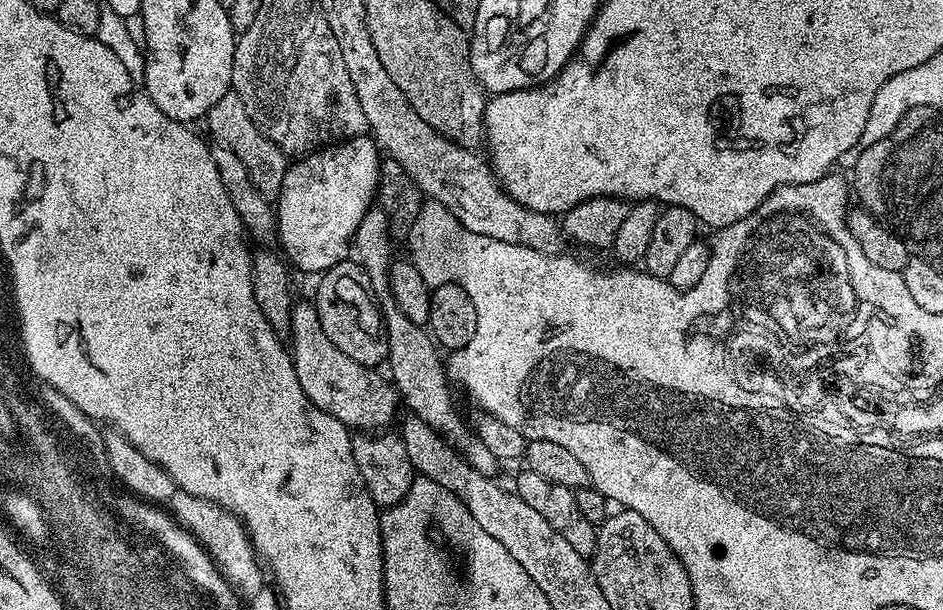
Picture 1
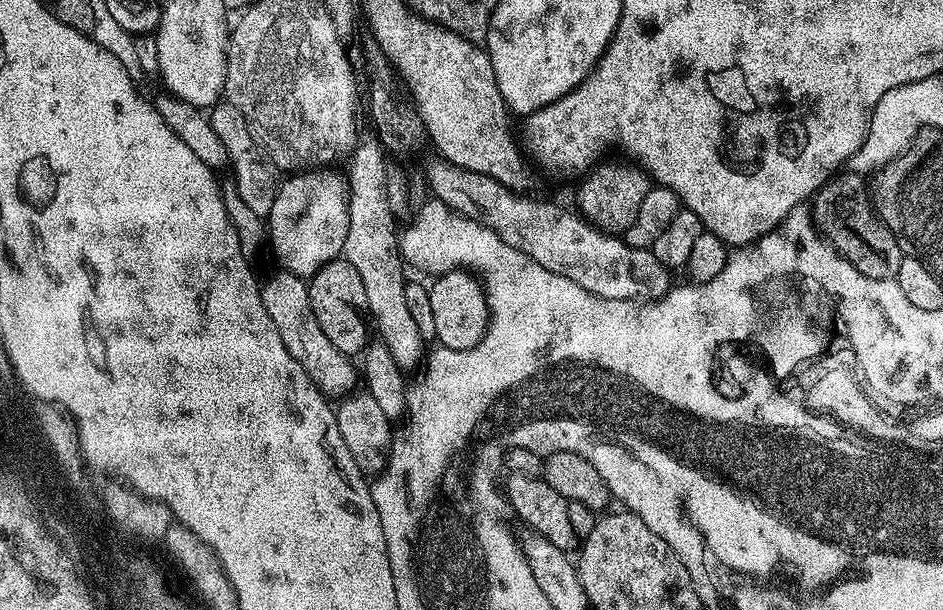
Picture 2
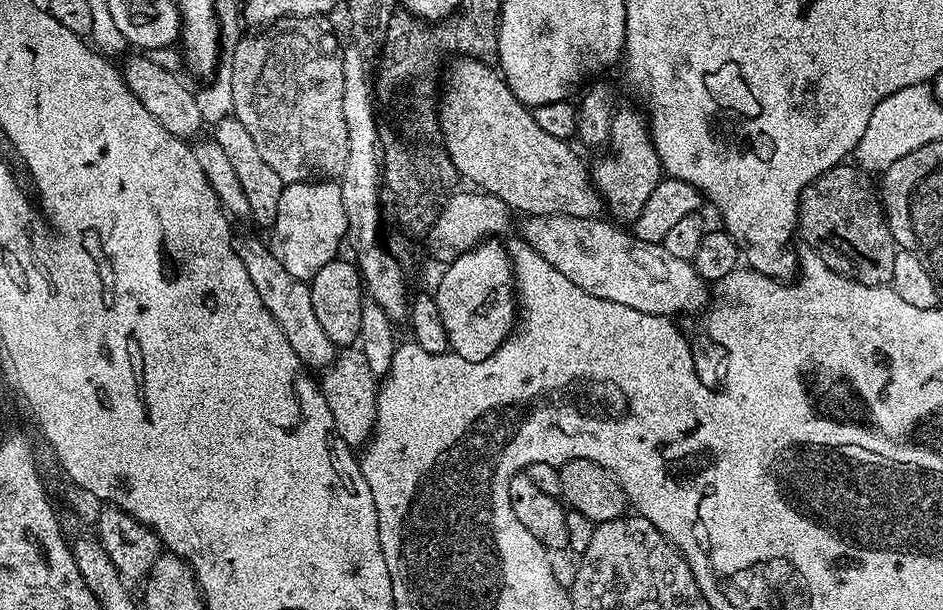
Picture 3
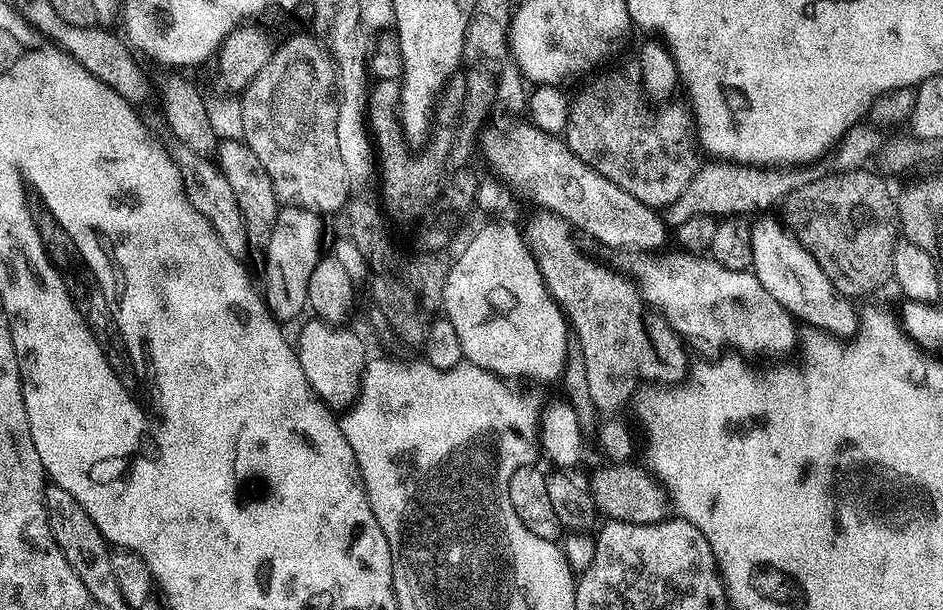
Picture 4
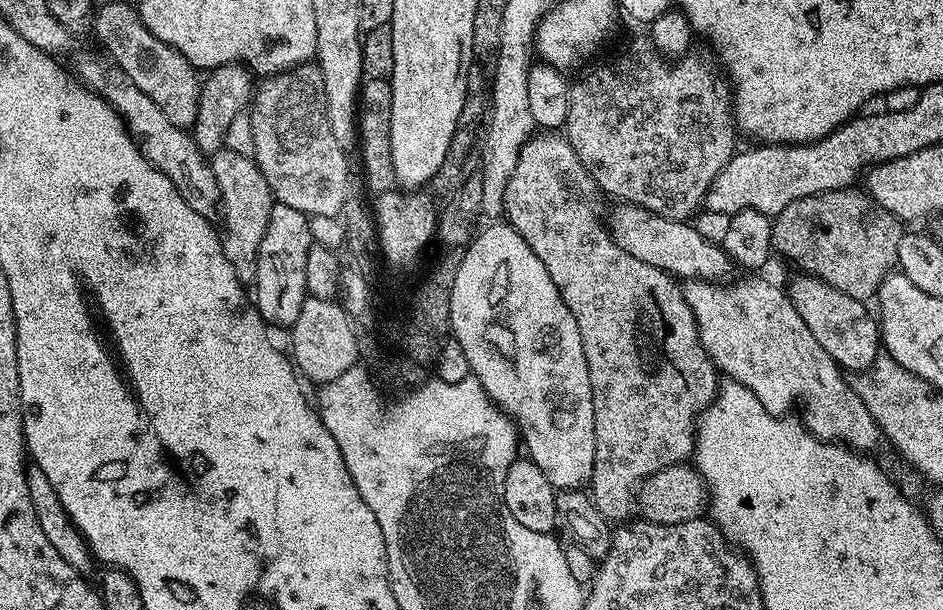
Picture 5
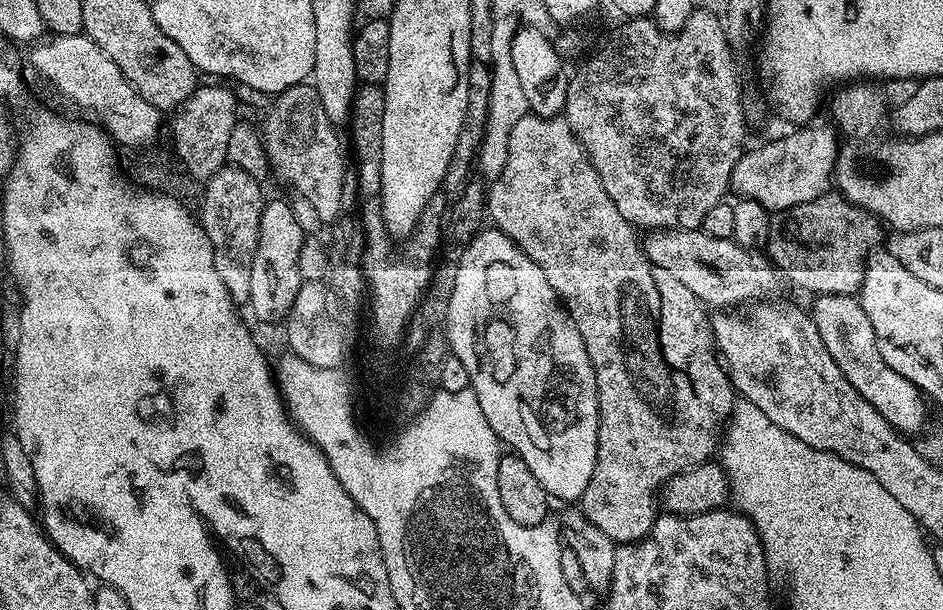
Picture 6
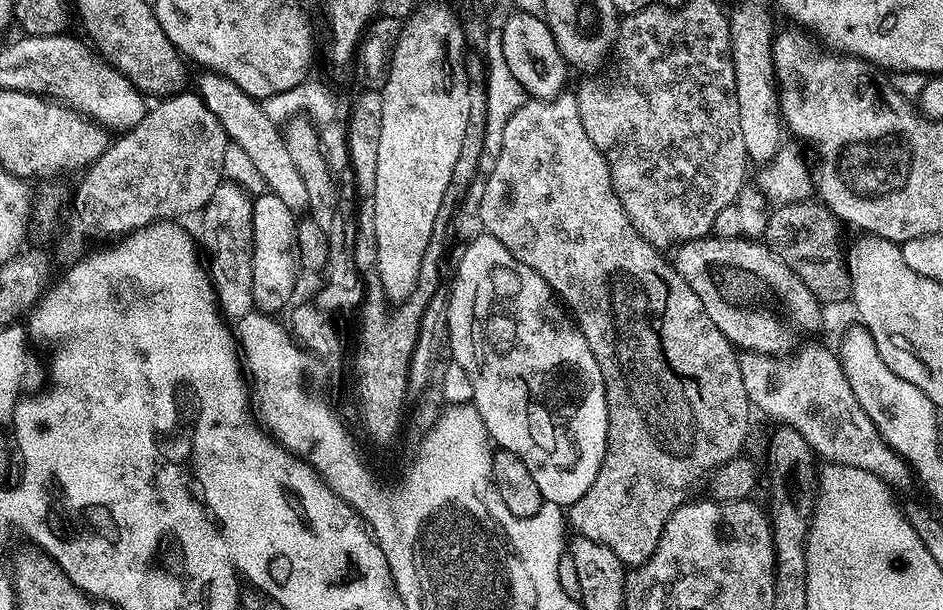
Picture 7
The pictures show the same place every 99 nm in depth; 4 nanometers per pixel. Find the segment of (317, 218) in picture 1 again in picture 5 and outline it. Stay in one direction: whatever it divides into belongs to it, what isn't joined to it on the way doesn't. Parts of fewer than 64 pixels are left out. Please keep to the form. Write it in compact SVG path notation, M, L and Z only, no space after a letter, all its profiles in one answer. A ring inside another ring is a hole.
M273 203L272 213L270 214L270 226L266 226L266 238L262 238L262 246L258 250L258 262L256 263L256 278L254 281L254 289L256 288L256 296L254 292L254 303L257 312L260 313L261 318L264 319L265 325L273 326L277 324L278 327L287 329L296 319L302 310L304 301L308 296L308 287L306 286L306 254L310 254L313 246L313 239L311 236L310 226L308 225L309 217L304 213L294 210L294 206L286 206L285 204Z

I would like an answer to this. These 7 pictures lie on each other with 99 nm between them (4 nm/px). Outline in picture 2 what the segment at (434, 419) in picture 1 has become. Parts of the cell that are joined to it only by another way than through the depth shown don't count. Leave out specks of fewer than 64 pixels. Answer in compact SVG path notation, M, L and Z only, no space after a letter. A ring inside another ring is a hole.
M379 143L357 144L356 151L347 161L346 183L348 186L348 229L342 253L343 259L358 270L362 277L362 286L366 290L368 314L378 335L379 343L384 344L394 358L397 366L403 370L421 367L426 356L426 342L418 330L418 322L406 306L406 265L400 255L400 236L396 224L398 218L390 210L390 198L386 198L385 149Z

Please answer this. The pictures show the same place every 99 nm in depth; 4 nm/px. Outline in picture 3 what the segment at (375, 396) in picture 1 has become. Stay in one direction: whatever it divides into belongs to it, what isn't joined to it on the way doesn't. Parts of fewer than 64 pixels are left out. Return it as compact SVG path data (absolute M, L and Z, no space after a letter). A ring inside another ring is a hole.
M237 235L232 245L238 258L242 258L246 266L246 274L250 274L250 282L254 282L254 290L258 290L258 298L262 298L274 322L278 322L282 334L286 334L286 342L290 342L294 354L298 354L298 358L309 369L327 368L336 359L338 348L330 342L330 338L326 338L326 330L322 330L318 317L314 315L311 287L305 281L294 278L294 274L287 272L282 262L274 258L271 247L265 241L263 244L258 237Z

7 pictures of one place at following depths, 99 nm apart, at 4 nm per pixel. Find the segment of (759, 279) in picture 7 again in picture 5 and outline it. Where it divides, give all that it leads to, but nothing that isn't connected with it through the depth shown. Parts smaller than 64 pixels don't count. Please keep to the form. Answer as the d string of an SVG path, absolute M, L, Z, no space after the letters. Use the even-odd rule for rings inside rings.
M620 202L615 206L617 208L613 210L612 220L610 219L612 237L618 242L618 246L622 246L622 250L634 254L638 262L646 262L678 278L684 276L683 278L713 282L723 281L727 277L724 275L733 271L733 262L723 247L704 240L691 223L659 216L636 204Z

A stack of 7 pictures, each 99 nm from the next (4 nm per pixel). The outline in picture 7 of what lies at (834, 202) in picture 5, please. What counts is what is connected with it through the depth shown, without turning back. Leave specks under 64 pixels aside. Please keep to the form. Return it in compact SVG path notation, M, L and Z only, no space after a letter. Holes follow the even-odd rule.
M801 202L799 204L781 204L768 213L763 243L806 285L821 305L840 304L852 294L852 278L848 270L845 255L839 248L838 221L830 209L823 203Z

